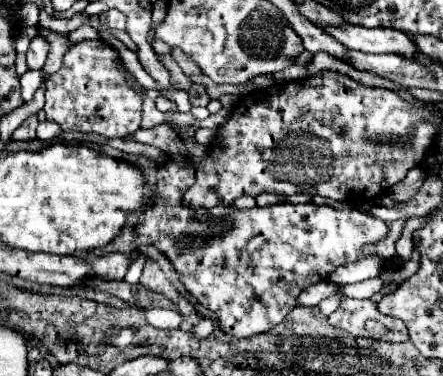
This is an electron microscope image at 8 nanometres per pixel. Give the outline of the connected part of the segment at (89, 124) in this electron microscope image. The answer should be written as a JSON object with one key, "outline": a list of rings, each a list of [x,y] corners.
{"outline":[[[82,41],[70,47],[64,55],[64,65],[58,73],[44,81],[46,87],[46,119],[62,127],[62,131],[98,133],[104,137],[124,137],[140,129],[142,93],[128,85],[132,73],[120,67],[118,51],[104,41]]]}

